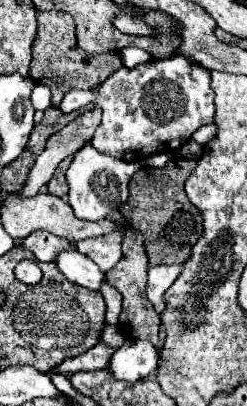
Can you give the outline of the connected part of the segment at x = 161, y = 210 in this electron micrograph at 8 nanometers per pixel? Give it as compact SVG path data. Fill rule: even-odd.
M174 157L170 163L166 163L166 167L142 167L134 179L130 179L130 197L126 203L122 203L120 213L144 235L144 247L148 251L150 265L184 263L190 257L192 245L202 235L202 215L184 193L184 181L194 167L196 161Z

